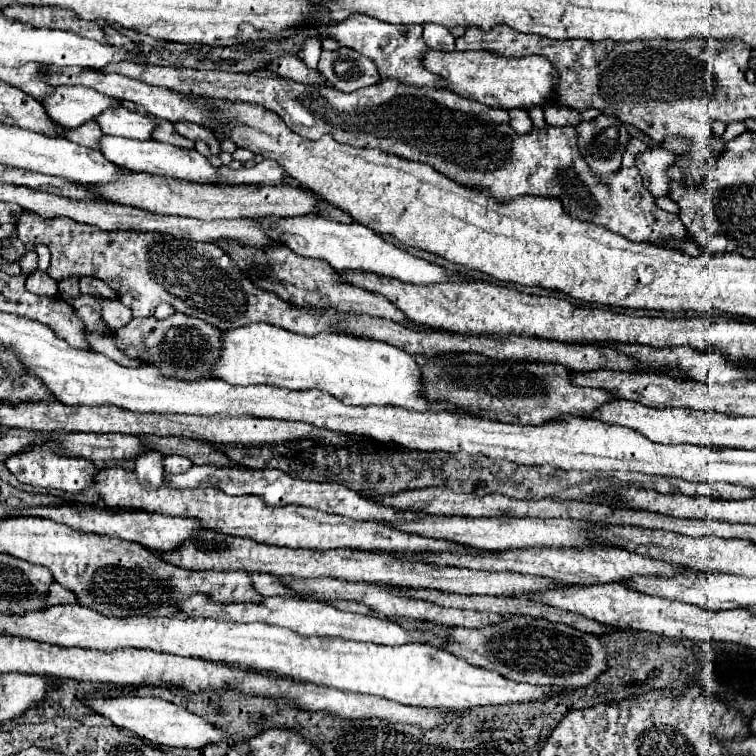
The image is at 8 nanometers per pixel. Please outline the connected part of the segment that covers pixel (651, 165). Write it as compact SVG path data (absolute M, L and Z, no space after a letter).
M650 148L642 152L636 160L640 176L652 196L668 196L670 192L670 176L668 168L676 162L676 154L666 148Z

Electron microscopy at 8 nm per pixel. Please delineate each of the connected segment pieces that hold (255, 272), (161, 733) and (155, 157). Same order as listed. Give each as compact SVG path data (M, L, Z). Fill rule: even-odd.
M218 240L218 246L238 264L238 268L242 272L246 272L246 278L266 290L266 292L274 292L276 296L280 296L282 300L294 304L294 306L310 306L310 308L330 308L330 310L338 310L338 312L346 312L346 314L354 314L354 316L376 316L376 318L388 318L392 322L404 324L408 328L414 330L434 330L430 326L420 326L414 324L412 320L408 320L404 316L402 310L398 310L390 300L386 300L384 296L358 288L350 282L344 282L342 276L326 262L326 260L318 260L318 258L304 258L298 256L296 252L292 252L290 248L282 248L282 246L274 246L274 248L246 248L240 246L236 242L228 242L228 240Z
M88 696L86 704L96 712L102 714L106 718L112 720L112 724L126 728L134 734L138 734L140 738L150 740L152 744L158 746L170 746L170 748L190 748L190 750L198 750L204 748L208 744L220 744L224 742L226 734L222 732L222 728L218 728L216 724L206 722L204 718L188 712L186 708L160 700L160 698L140 698L140 696L120 696L120 698L96 698L96 696Z
M106 136L100 138L100 152L116 166L124 166L136 172L150 172L156 176L170 176L178 180L192 180L192 182L214 182L216 168L210 166L210 162L198 154L196 150L182 150L178 146L158 142L158 140L130 140L130 138L118 138L118 136Z

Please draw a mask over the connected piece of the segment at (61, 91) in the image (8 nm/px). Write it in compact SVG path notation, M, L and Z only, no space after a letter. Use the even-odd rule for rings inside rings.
M56 86L44 100L46 114L64 128L78 128L84 122L100 116L108 108L118 108L120 100L102 96L94 88L82 86Z

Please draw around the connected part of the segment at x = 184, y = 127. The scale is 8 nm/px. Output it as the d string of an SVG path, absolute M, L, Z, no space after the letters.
M186 122L174 124L174 128L176 128L176 132L182 134L184 138L190 138L190 140L194 140L194 142L198 142L198 140L206 142L208 148L210 148L210 152L212 152L214 156L220 154L220 140L218 140L218 136L214 134L214 130L204 128L204 126L198 126L198 124L186 124Z

